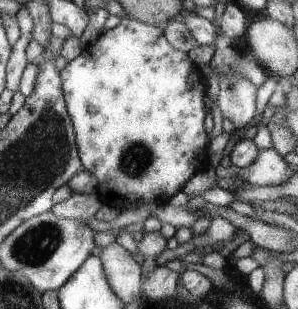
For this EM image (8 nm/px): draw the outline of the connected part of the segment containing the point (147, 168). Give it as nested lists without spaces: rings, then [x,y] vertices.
[[[122,18],[117,27],[110,30],[104,30],[101,35],[93,42],[84,46],[83,51],[67,63],[65,68],[60,71],[63,80],[64,98],[67,100],[68,114],[71,116],[72,123],[75,125],[76,147],[79,149],[79,156],[83,169],[89,171],[92,177],[98,181],[97,194],[106,203],[111,202],[115,208],[139,209],[140,206],[148,203],[165,203],[173,195],[183,190],[188,181],[197,173],[203,172],[205,161],[207,161],[207,143],[209,137],[203,127],[203,119],[207,115],[203,99],[205,99],[205,83],[203,83],[203,74],[195,69],[191,63],[187,52],[178,50],[169,43],[164,34],[163,26],[156,26],[136,20],[133,18]]]

